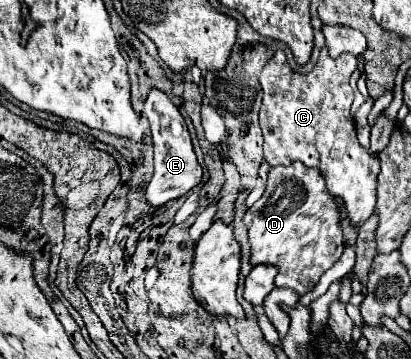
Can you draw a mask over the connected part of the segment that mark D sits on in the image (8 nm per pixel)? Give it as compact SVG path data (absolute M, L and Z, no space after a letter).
M294 161L286 167L272 167L268 173L264 195L246 211L244 225L248 229L250 241L250 265L268 263L278 267L278 275L274 279L276 287L290 287L298 291L298 295L306 295L320 281L322 273L330 269L344 251L342 227L340 227L340 211L336 207L336 199L326 191L326 181L316 167L306 167L300 161Z

